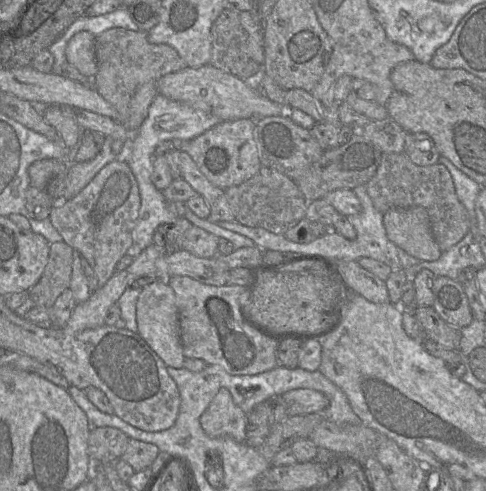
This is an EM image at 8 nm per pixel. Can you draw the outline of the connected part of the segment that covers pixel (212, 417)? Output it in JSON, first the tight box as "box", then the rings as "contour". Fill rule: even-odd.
{"box":[200,388,246,443],"contour":[[[220,388],[208,408],[200,417],[200,424],[210,438],[230,437],[238,443],[246,441],[246,414],[234,403],[230,392]]]}

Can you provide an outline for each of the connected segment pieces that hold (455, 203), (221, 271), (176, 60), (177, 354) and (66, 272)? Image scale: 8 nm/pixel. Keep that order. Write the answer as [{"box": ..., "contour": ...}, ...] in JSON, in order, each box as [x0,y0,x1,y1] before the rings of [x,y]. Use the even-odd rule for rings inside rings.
[{"box":[366,153,469,252],"contour":[[[383,153],[375,176],[366,183],[374,207],[382,214],[394,208],[420,206],[426,209],[432,233],[442,252],[459,243],[468,233],[469,214],[457,197],[453,178],[443,164],[419,166],[408,155]]]},{"box":[165,249,230,286],"contour":[[[180,249],[165,254],[169,276],[188,276],[203,284],[224,286],[228,283],[230,269],[218,257],[200,258]]]},{"box":[92,28,188,133],"contour":[[[110,28],[95,36],[97,72],[92,86],[118,112],[118,122],[135,133],[146,119],[149,107],[158,95],[157,81],[162,76],[188,67],[177,51],[167,44],[152,44],[147,33],[125,28]]]},{"box":[136,281,185,369],"contour":[[[155,281],[141,289],[136,303],[137,333],[162,359],[167,367],[181,369],[185,357],[180,342],[180,326],[176,297],[167,281]]]},{"box":[29,241,73,310],"contour":[[[64,241],[50,244],[47,265],[29,297],[35,306],[50,310],[61,293],[70,287],[73,248]]]}]

